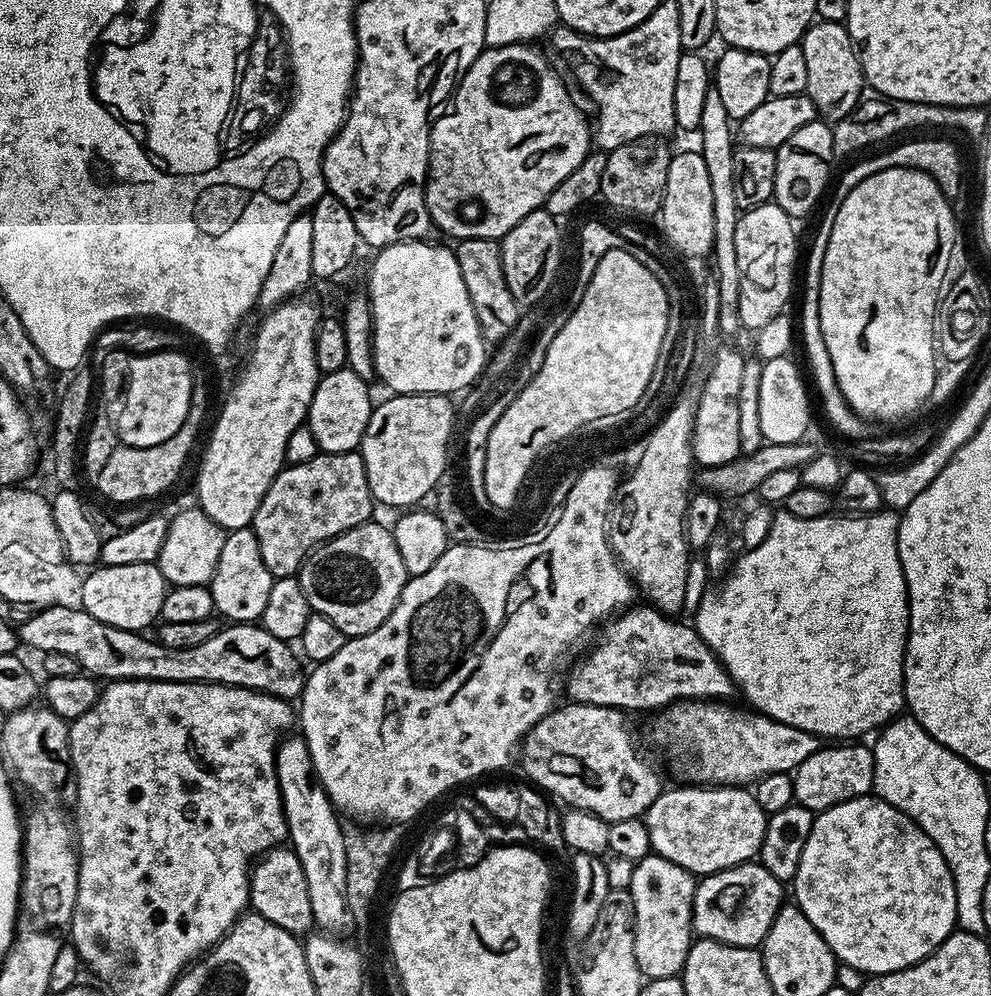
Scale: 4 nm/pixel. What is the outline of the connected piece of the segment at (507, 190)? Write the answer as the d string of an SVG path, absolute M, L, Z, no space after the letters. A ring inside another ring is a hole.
M519 43L485 47L483 52L468 69L456 86L450 101L450 110L432 123L432 133L428 143L428 180L434 184L444 184L448 190L448 202L460 200L460 210L454 218L448 218L445 237L453 241L470 238L486 238L501 241L526 214L537 211L547 201L550 190L583 162L593 147L594 132L590 120L580 113L578 105L572 101L566 85L560 76L548 65L548 60L531 43ZM460 158L460 190L452 184L452 170Z

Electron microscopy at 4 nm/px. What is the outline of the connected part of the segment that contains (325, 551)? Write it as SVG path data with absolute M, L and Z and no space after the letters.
M375 522L359 524L333 540L315 545L298 573L302 594L306 594L306 602L313 612L330 618L346 638L378 630L390 618L409 578L392 537L392 528L383 528Z

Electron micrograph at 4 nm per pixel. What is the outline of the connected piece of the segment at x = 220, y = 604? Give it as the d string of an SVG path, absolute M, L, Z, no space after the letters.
M251 527L231 529L222 542L222 552L210 583L215 611L221 612L219 615L228 622L251 624L259 621L266 610L273 579L270 570L266 570L266 562L262 562L262 550L258 550L258 538Z

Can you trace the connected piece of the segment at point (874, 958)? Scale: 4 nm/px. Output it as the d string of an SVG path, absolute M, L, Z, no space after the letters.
M875 794L850 798L848 801L830 806L824 812L815 813L816 821L810 830L810 838L806 838L806 850L802 850L802 862L798 862L798 874L794 881L796 887L795 904L800 912L822 934L822 938L830 946L840 964L849 964L858 971L883 976L885 972L897 972L909 968L911 964L924 960L947 938L956 928L956 899L954 898L954 878L950 874L950 866L946 866L946 858L942 858L934 842L905 812L899 812L885 800Z

